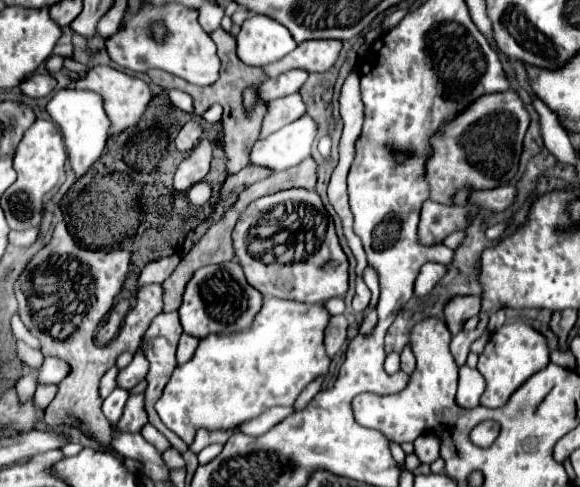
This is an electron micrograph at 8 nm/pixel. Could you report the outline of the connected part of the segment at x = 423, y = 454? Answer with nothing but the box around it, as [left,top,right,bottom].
[414,434,440,464]

